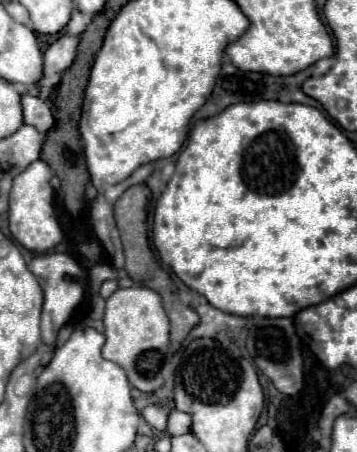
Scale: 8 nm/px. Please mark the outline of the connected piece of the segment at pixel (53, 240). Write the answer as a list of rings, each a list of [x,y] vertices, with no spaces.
[[[35,160],[19,176],[15,176],[9,196],[9,230],[15,240],[19,240],[27,250],[33,252],[47,252],[63,240],[63,232],[53,210],[51,176],[51,168],[43,160]]]

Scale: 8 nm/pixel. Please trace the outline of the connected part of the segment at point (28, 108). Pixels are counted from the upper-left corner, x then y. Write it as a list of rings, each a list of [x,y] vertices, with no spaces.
[[[25,94],[21,102],[23,102],[23,120],[45,134],[55,122],[51,108],[41,98],[31,94]]]

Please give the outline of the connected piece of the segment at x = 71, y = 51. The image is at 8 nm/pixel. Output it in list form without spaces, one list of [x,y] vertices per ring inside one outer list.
[[[69,34],[59,36],[45,52],[45,76],[55,72],[57,74],[65,72],[75,58],[77,44],[79,44],[79,36],[69,36]]]

